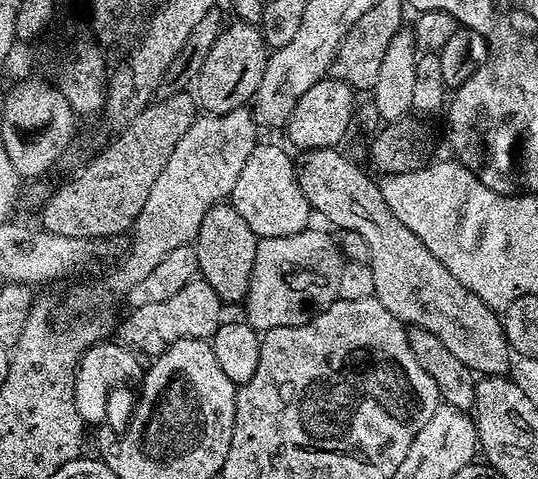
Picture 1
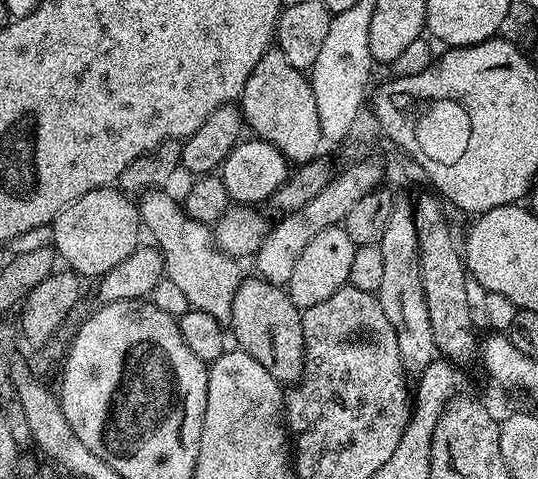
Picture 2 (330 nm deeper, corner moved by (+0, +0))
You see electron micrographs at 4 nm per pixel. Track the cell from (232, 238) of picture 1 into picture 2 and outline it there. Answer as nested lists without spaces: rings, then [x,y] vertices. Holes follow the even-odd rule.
[[[261,278],[253,279],[241,279],[234,294],[231,335],[232,332],[236,335],[238,348],[250,354],[251,358],[256,358],[281,385],[295,385],[304,372],[301,309],[296,307],[283,287]]]

